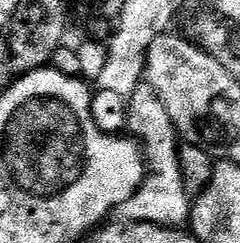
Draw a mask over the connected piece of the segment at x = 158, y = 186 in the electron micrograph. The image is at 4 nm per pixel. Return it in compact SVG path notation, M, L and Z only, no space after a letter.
M147 82L140 83L138 90L134 90L134 98L130 98L127 131L146 149L146 168L151 174L145 175L144 185L124 204L123 219L169 226L187 225L190 197L184 189L180 173L178 133L166 106L162 106L160 95Z

